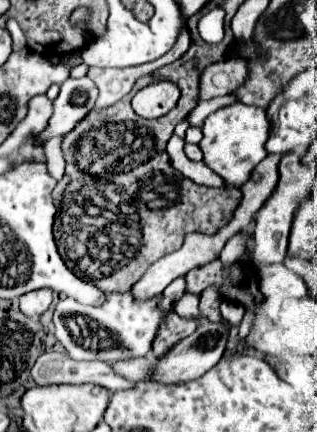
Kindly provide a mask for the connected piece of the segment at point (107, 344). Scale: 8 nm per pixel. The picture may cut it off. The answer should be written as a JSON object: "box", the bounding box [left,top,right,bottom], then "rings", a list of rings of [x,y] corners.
{"box":[52,292,166,362],"rings":[[[132,292],[108,294],[106,302],[100,308],[92,308],[92,306],[82,306],[76,300],[64,298],[56,304],[52,314],[56,340],[76,360],[114,362],[124,358],[146,356],[148,350],[152,348],[152,340],[158,332],[158,326],[166,314],[156,308],[158,300],[160,296],[146,302],[136,302],[132,298]]]}

